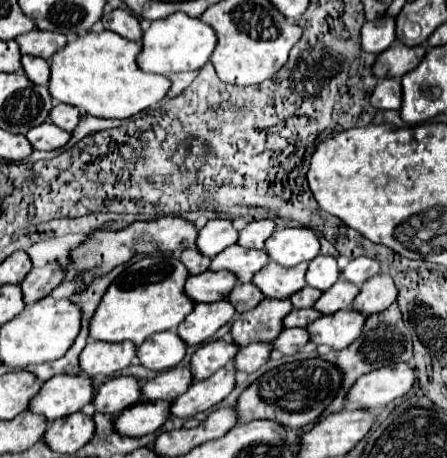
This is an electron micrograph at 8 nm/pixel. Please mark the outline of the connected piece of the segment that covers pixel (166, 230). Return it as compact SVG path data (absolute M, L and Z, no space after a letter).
M164 216L158 220L140 220L140 222L132 222L130 226L110 232L110 230L94 230L80 246L76 246L74 250L70 250L68 258L72 262L72 266L82 274L86 270L96 270L96 276L104 276L108 274L112 268L128 262L132 256L136 254L152 254L152 252L174 252L174 250L184 250L184 248L194 248L198 236L198 228L178 216Z

